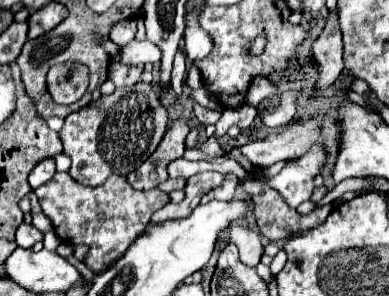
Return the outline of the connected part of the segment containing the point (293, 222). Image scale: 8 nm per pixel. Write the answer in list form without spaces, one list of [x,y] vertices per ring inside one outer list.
[[[244,181],[244,189],[250,195],[250,201],[254,201],[256,223],[262,235],[270,241],[286,241],[318,227],[332,211],[332,206],[327,204],[310,215],[300,215],[282,201],[280,193],[274,193],[274,189],[266,187],[262,181]]]

